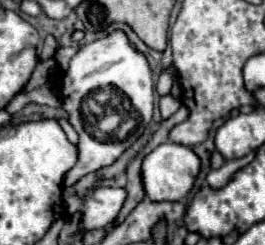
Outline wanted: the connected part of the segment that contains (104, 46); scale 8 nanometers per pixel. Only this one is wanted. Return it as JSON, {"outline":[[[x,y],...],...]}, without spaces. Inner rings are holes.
{"outline":[[[124,33],[110,35],[106,39],[94,41],[84,45],[70,61],[70,67],[64,75],[60,75],[62,87],[60,87],[60,97],[62,97],[62,109],[70,113],[68,121],[80,135],[80,157],[78,163],[66,173],[64,185],[72,187],[76,185],[84,175],[94,173],[102,167],[112,165],[148,127],[152,121],[154,113],[154,83],[152,83],[152,73],[146,57],[138,51],[134,51],[126,39]],[[116,77],[116,99],[86,99],[90,97],[92,91],[108,87],[104,85]],[[118,111],[118,115],[116,115]],[[112,115],[112,117],[108,117]],[[104,119],[110,119],[110,129],[114,131],[102,131],[100,125]]]}

